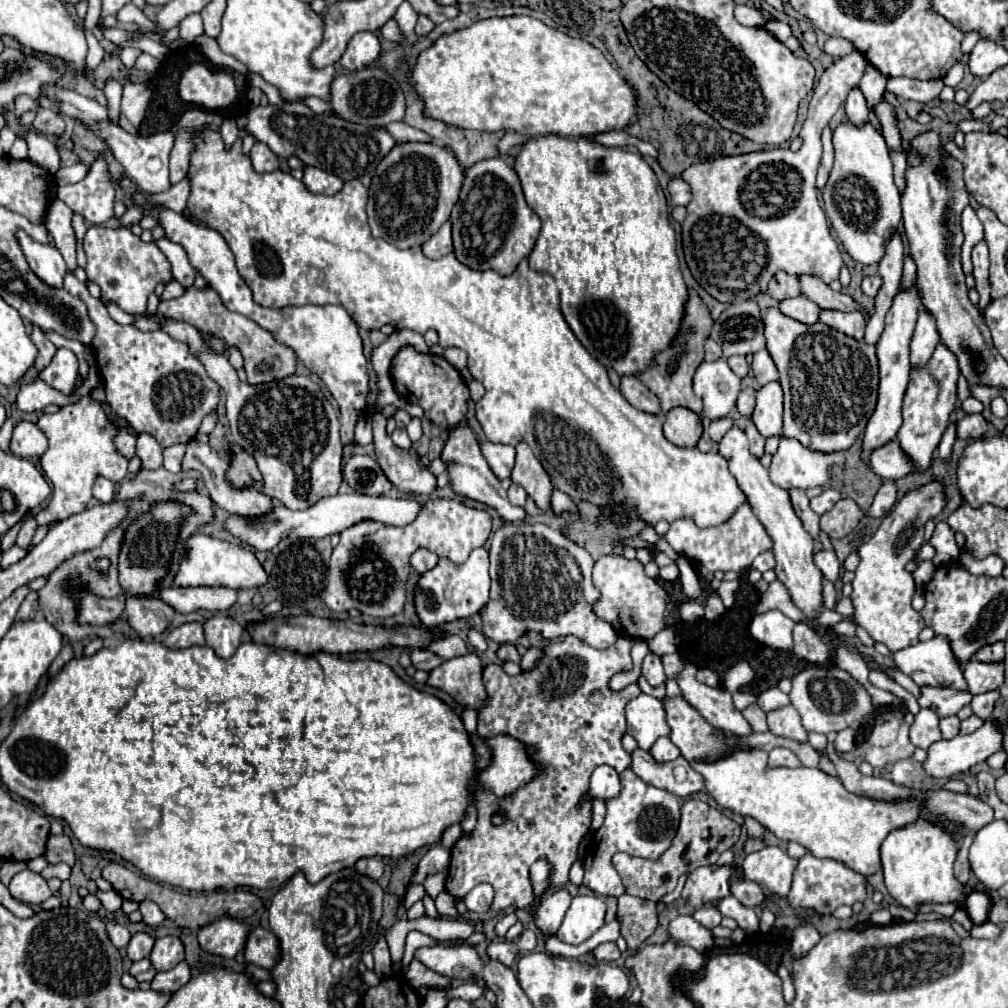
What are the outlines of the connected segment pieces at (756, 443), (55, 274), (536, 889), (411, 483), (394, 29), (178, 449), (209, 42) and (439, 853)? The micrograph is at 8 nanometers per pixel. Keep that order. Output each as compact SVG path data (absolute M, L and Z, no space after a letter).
M747 418L747 428L745 428L745 432L747 432L749 444L751 444L751 452L753 452L757 458L761 458L761 456L763 456L765 438L763 438L763 436L757 432L757 428L753 426L753 420L751 420L751 418Z
M17 230L17 240L21 242L21 250L37 278L49 282L49 286L63 288L63 276L67 274L67 266L59 250L51 244L39 244L31 240L23 230Z
M539 858L539 860L531 866L531 870L529 870L529 878L531 878L531 884L533 884L533 894L535 894L535 900L533 900L533 904L529 906L529 914L531 914L531 916L535 916L537 906L539 906L541 898L545 896L545 892L551 890L551 882L549 882L551 874L553 874L553 866L551 866L551 862L545 860L545 858Z
M377 412L373 416L373 442L381 470L393 486L409 494L431 494L437 488L437 478L427 470L417 452L397 448L385 432L387 418Z
M389 20L389 22L381 28L381 32L383 32L383 36L385 36L387 40L393 40L393 42L401 42L401 40L403 40L403 36L401 36L401 32L399 32L399 26L397 26L393 20Z
M177 444L177 446L165 448L163 456L165 456L165 462L163 462L163 466L165 466L169 472L173 472L173 474L179 474L179 472L181 472L181 460L183 460L183 456L185 456L185 446Z
M205 34L196 38L196 43L201 47L204 55L210 60L210 62L219 67L229 67L237 72L242 72L248 76L250 73L247 67L233 58L230 55L225 55L221 52L216 39L209 38Z
M441 844L431 846L431 850L429 850L429 852L421 858L421 862L417 864L417 870L415 870L413 880L415 880L415 882L423 882L429 874L447 870L447 868L449 868L449 860L451 860L451 852L449 852L447 848L443 848Z

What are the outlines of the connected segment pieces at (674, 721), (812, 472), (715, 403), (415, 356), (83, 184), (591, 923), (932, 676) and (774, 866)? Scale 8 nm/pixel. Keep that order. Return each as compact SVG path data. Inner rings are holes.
M677 696L677 698L671 698L671 700L665 698L663 702L665 702L665 712L667 712L667 722L671 726L671 736L669 738L681 750L681 754L685 756L687 762L697 762L697 760L701 760L701 762L715 762L715 760L725 758L733 750L743 748L743 746L745 748L753 748L753 750L765 750L765 752L771 752L777 746L785 746L785 748L789 748L789 750L793 750L797 754L797 758L801 760L803 766L813 766L815 768L819 764L821 754L817 750L813 750L811 744L807 744L807 742L799 744L799 742L793 742L793 740L777 738L771 732L753 732L749 736L739 736L739 738L733 736L733 734L717 734L715 728L709 722L705 722L705 718L693 706L689 706L689 702L685 702L683 696Z
M781 438L779 448L773 454L769 476L775 486L781 486L785 490L809 490L815 486L823 486L829 478L829 466L841 466L843 462L843 452L813 452L793 438Z
M727 360L703 362L693 378L693 390L703 400L703 416L709 420L725 418L741 392L741 380L733 374Z
M405 346L397 352L397 356L391 362L391 376L393 376L393 384L397 394L401 394L403 398L407 398L407 402L419 404L425 410L425 416L443 428L453 428L457 426L465 412L467 412L467 402L469 402L469 390L465 386L465 382L461 380L459 372L451 366L451 370L441 368L439 364L435 364L437 358L431 354L421 354L415 352L413 348Z
M99 154L85 180L59 186L57 198L61 198L73 212L85 216L91 224L105 224L113 218L113 202L115 202L115 184L109 176L109 166L105 154Z
M575 896L555 936L565 944L581 944L605 924L605 912L607 906L601 896Z
M935 636L927 642L903 648L893 654L895 666L907 674L917 686L937 686L951 690L965 690L963 668L953 658L949 640Z
M765 846L759 852L747 854L741 864L743 876L747 880L757 882L761 888L765 888L769 894L777 898L787 896L795 866L797 860L789 858L785 850L777 846Z

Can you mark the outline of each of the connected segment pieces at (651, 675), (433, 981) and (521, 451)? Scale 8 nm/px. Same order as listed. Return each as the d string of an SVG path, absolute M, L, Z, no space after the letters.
M647 654L645 656L645 660L643 660L643 676L647 678L647 682L651 684L651 686L661 686L661 684L665 684L665 680L667 680L667 676L665 676L665 672L663 672L663 664L661 664L661 658L659 656L655 656L655 654Z
M417 958L411 960L409 970L405 974L405 980L409 982L409 986L413 986L415 990L421 986L441 986L447 984L449 986L449 978L443 978L441 974L429 970L423 962L417 962Z
M519 442L515 446L517 458L515 458L515 468L511 472L513 484L519 484L525 488L529 498L535 500L537 508L549 510L551 508L551 494L553 494L553 484L543 470L541 462L535 458L533 450L525 444Z

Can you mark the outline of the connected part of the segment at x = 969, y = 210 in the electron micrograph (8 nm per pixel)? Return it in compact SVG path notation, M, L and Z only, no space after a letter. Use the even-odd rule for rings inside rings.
M967 206L963 210L963 218L961 218L961 226L963 226L963 234L965 234L965 244L963 244L963 252L961 252L961 262L963 262L963 272L971 274L973 272L973 264L971 264L971 248L983 240L983 226L973 210L973 206Z

